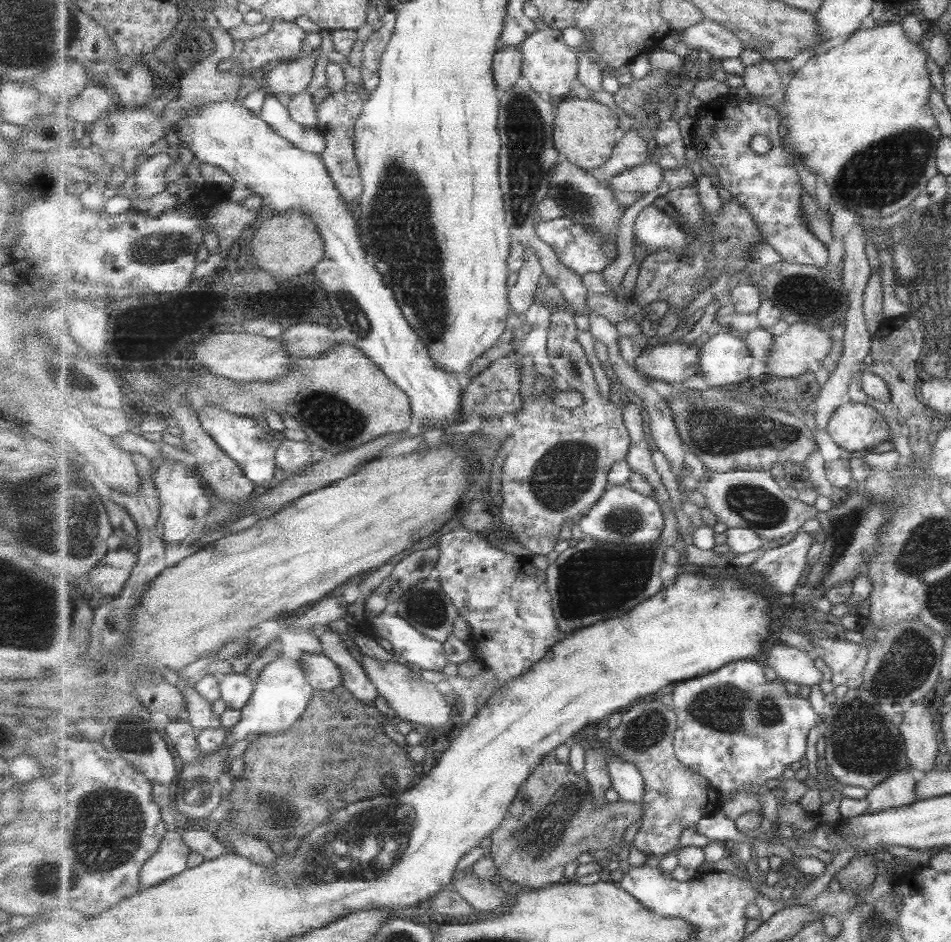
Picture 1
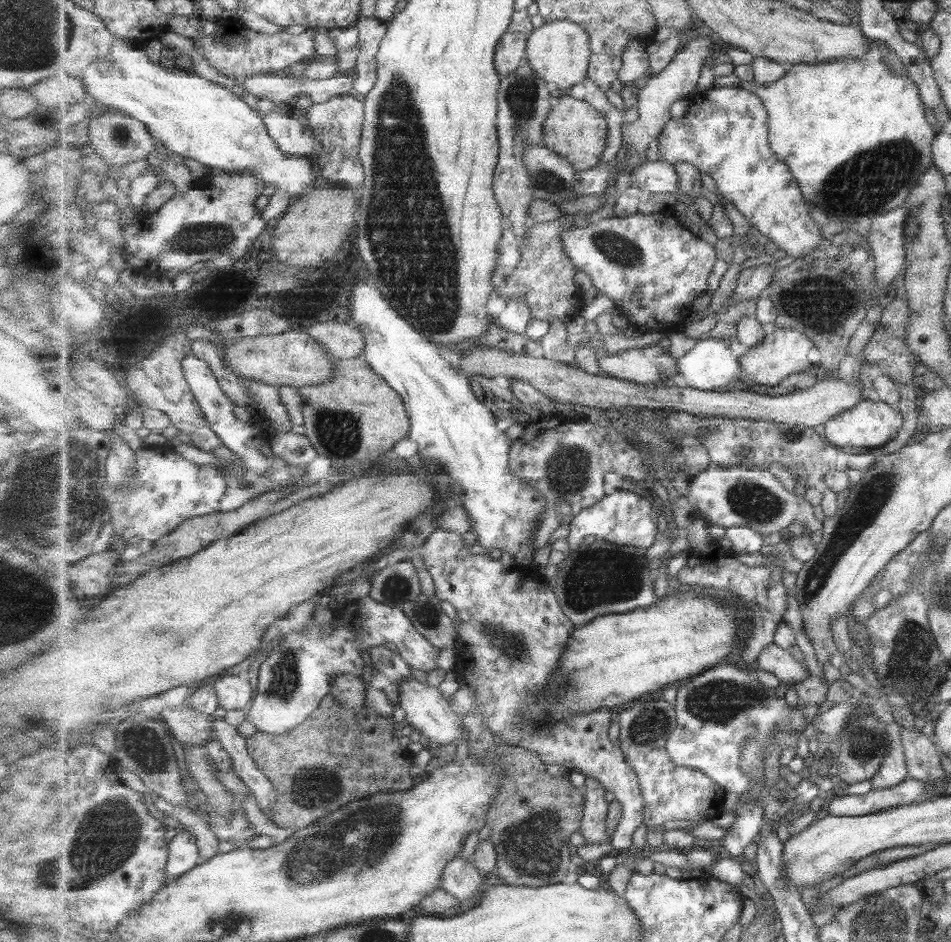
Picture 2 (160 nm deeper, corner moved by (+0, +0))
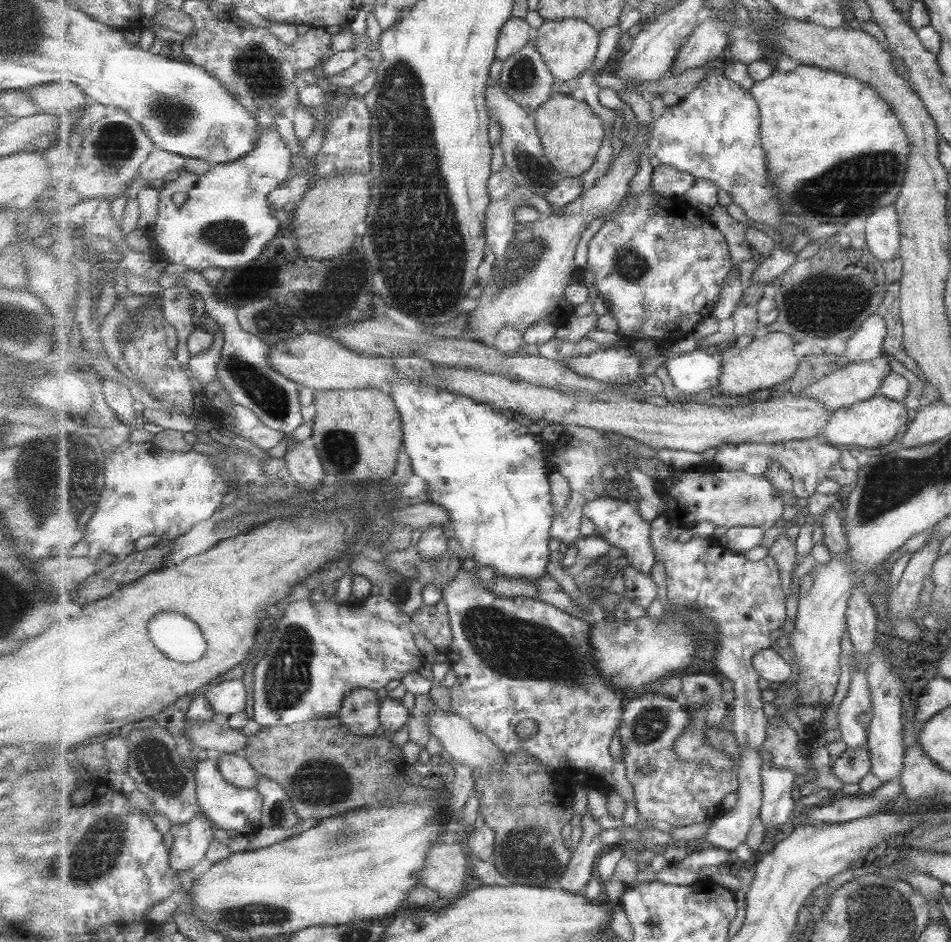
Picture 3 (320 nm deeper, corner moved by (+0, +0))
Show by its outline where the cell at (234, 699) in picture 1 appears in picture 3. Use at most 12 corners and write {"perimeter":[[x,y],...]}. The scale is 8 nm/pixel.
{"perimeter":[[226,680],[205,690],[217,714],[245,710],[243,680]]}

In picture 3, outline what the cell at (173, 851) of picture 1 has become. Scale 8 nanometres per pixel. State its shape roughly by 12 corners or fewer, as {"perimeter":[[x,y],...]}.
{"perimeter":[[207,816],[173,825],[170,863],[180,873],[206,858],[216,840]]}

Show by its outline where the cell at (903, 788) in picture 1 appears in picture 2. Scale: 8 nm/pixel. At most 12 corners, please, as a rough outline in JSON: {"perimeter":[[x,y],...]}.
{"perimeter":[[902,727],[885,729],[888,751],[870,780],[875,790],[900,785],[909,776]]}

